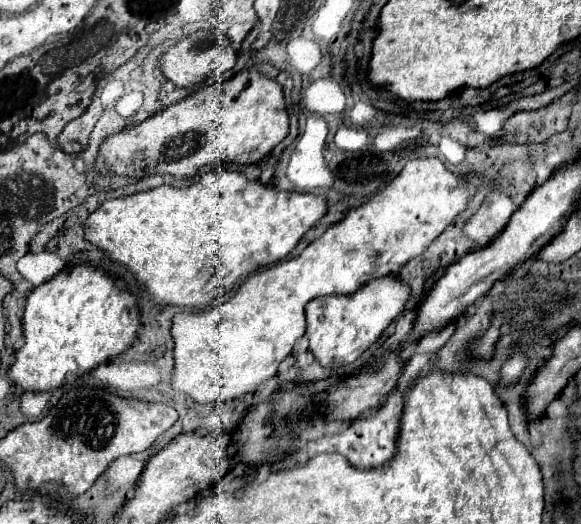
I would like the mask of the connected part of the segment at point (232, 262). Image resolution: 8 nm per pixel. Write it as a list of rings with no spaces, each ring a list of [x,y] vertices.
[[[220,168],[220,170],[210,170],[206,174],[202,174],[202,178],[192,184],[192,186],[184,186],[184,188],[174,188],[168,184],[162,184],[158,188],[152,190],[144,190],[144,192],[136,192],[132,196],[126,198],[116,198],[116,200],[106,200],[104,204],[100,204],[86,220],[84,224],[84,232],[86,238],[96,244],[100,250],[104,250],[108,256],[112,256],[114,262],[120,262],[122,266],[126,266],[130,272],[134,272],[136,280],[150,292],[152,300],[156,304],[174,304],[174,306],[188,306],[188,308],[204,308],[210,306],[212,300],[222,292],[232,292],[240,280],[244,280],[246,276],[250,276],[252,272],[258,272],[260,268],[266,268],[270,264],[280,262],[282,258],[286,258],[294,246],[300,242],[300,238],[328,212],[328,200],[324,196],[314,196],[314,194],[302,194],[302,192],[280,192],[276,190],[272,184],[262,184],[258,180],[248,180],[244,176],[242,170],[228,170],[228,168]]]

